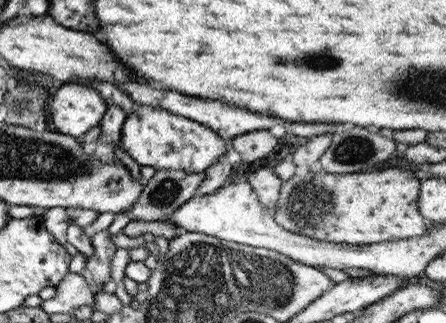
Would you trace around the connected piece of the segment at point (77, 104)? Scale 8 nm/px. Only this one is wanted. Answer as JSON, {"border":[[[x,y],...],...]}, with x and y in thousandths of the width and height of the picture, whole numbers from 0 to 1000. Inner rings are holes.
{"border":[[[141,257],[105,313],[105,344],[130,415],[166,427],[222,384],[238,319],[217,279],[191,260]]]}

